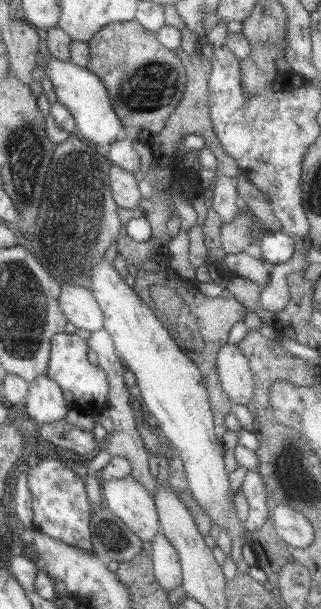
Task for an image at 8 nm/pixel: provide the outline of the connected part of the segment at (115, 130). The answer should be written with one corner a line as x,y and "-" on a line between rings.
50,54
44,62
43,72
56,94
56,102
62,104
74,118
77,132
91,144
100,144
104,148
109,146
117,138
122,136
122,126
113,110
108,92
105,86
101,84
101,79
87,70
86,67
80,67
71,61
59,60
56,56

